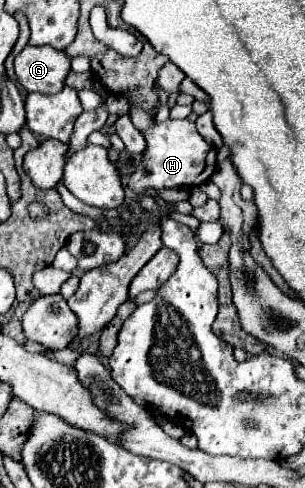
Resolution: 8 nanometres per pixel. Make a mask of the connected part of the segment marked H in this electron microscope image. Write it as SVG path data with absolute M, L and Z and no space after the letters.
M166 119L162 123L154 121L154 125L144 129L142 135L146 139L146 151L142 153L142 161L128 181L128 187L136 195L170 187L196 187L208 181L216 169L216 149L200 137L196 125L188 119Z

